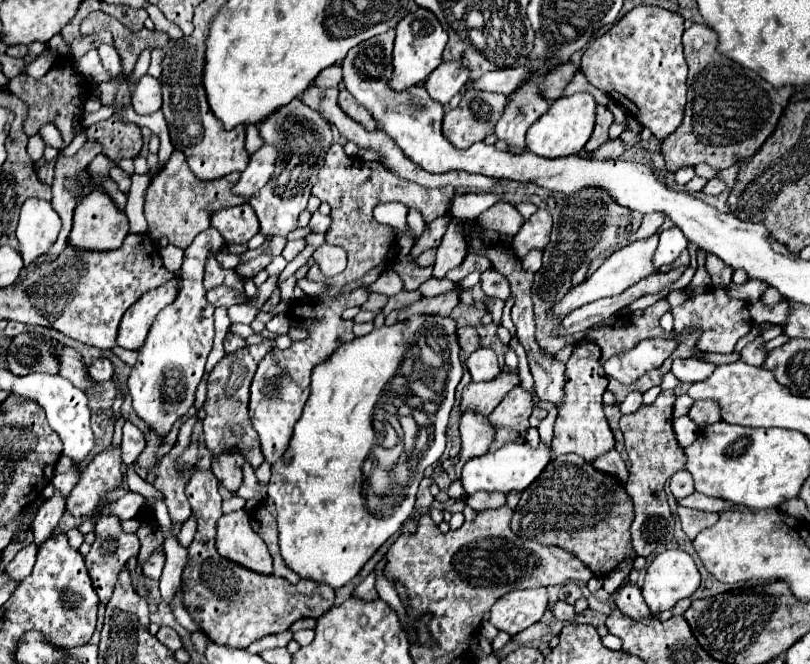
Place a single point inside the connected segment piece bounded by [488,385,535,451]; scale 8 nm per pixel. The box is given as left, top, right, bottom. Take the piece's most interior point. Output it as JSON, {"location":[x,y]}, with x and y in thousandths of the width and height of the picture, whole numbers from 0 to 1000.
{"location":[630,630]}

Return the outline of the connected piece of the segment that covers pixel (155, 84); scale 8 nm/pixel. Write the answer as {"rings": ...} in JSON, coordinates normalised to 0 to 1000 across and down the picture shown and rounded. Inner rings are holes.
{"rings":[[[178,113],[168,128],[168,137],[163,140],[163,161],[170,173],[188,173],[198,167],[200,161],[198,122],[185,113]]]}

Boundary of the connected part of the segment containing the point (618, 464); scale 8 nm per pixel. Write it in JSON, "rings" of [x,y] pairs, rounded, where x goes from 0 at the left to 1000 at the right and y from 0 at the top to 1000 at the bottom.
{"rings":[[[756,673],[751,682],[738,685],[731,700],[733,700],[733,703],[741,703],[743,709],[753,709],[756,715],[763,715],[768,724],[775,721],[775,706],[773,706],[765,682],[763,682],[758,673]]]}

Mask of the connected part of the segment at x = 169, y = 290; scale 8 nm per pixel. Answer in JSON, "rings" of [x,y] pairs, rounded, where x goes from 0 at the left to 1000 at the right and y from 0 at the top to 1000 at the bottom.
{"rings":[[[215,414],[202,429],[185,435],[180,444],[175,444],[151,477],[148,495],[146,495],[146,520],[153,526],[173,526],[188,483],[193,474],[217,450],[220,438],[220,414]]]}

